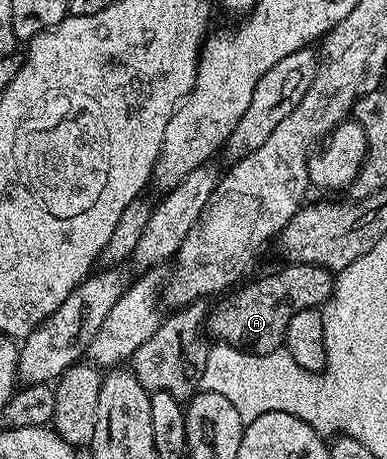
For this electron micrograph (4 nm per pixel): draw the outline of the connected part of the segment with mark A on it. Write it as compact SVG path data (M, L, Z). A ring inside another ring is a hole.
M307 263L282 265L275 275L266 275L247 287L239 286L226 297L231 299L224 300L215 311L213 308L209 312L205 330L211 340L214 338L214 341L235 347L237 351L245 351L248 355L267 355L285 344L288 321L292 321L300 309L321 308L326 304L334 294L334 280L335 276L325 267Z

